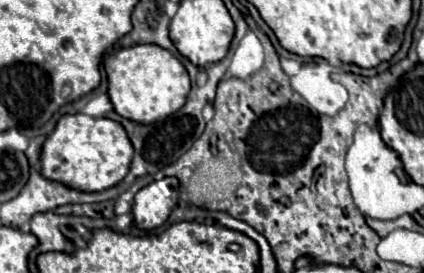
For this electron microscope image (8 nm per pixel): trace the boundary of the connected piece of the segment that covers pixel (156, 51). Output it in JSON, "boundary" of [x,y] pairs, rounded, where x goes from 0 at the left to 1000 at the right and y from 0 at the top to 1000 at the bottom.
{"boundary":[[[373,165],[283,179],[245,216],[245,253],[255,282],[255,348],[274,414],[335,458],[387,443],[387,429],[415,414],[448,341],[443,260],[401,187]]]}

